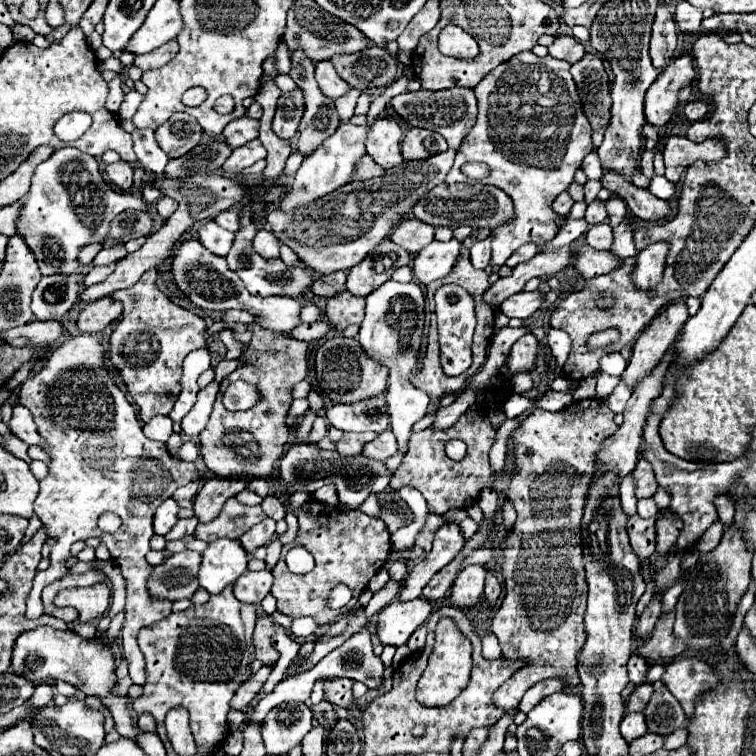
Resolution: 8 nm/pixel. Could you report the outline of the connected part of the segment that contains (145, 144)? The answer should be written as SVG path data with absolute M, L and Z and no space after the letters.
M136 129L132 133L132 139L134 139L134 151L138 155L140 167L144 167L156 175L162 175L170 157L160 149L158 141L154 139L154 131Z

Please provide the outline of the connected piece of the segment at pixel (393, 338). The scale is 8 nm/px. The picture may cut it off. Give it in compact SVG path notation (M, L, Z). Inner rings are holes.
M386 281L366 297L366 315L358 331L358 341L370 359L390 369L386 401L390 413L390 427L398 439L398 449L402 453L408 451L408 437L412 425L428 413L430 403L428 395L410 383L412 373L416 373L422 335L424 335L424 293L418 283Z

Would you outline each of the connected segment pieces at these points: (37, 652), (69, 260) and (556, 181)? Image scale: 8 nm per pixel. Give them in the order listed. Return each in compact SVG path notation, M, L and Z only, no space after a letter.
M50 625L22 631L12 649L10 671L32 683L44 683L46 679L60 679L60 681L76 685L86 695L98 695L104 701L104 705L110 709L110 713L116 721L118 733L122 737L136 739L138 727L128 713L126 697L116 697L110 693L110 689L116 685L114 657L104 641L96 641L96 639L84 641L74 631L56 631Z
M64 147L54 151L36 167L28 199L24 199L24 213L20 215L18 233L34 251L42 275L72 275L78 273L78 255L82 247L102 243L108 235L112 219L124 209L148 211L148 205L130 193L110 189L104 183L92 155L86 155L74 147Z
M532 51L514 55L512 59L500 63L496 69L492 69L476 87L474 93L478 97L478 119L472 131L464 137L460 149L456 151L454 165L450 173L446 175L446 183L466 183L466 177L462 175L460 167L468 161L482 161L490 167L490 175L484 179L484 183L500 187L506 191L516 207L514 219L506 225L500 225L492 231L492 259L486 267L488 273L492 273L494 265L504 265L506 259L524 243L536 243L548 241L556 235L556 213L550 209L552 201L568 189L572 183L572 177L576 169L580 167L582 159L592 151L592 127L588 117L584 115L582 101L576 89L576 83L570 75L570 63L558 61L550 55L536 57Z

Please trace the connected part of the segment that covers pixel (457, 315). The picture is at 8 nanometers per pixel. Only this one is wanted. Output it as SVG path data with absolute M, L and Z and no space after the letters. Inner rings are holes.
M442 285L436 295L436 317L438 317L438 333L440 333L440 357L442 357L442 369L446 375L460 375L464 373L472 363L472 333L474 333L474 301L466 293L466 289L458 285ZM450 297L456 297L452 303Z

